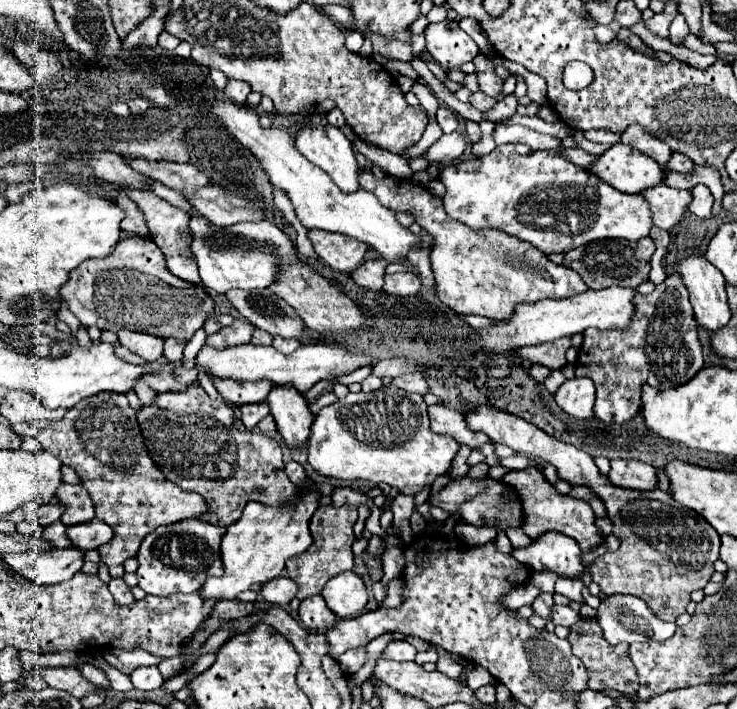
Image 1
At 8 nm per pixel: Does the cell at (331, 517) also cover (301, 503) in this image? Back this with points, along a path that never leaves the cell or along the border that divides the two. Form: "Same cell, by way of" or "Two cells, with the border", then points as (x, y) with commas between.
Two cells, with the border (295, 557), (305, 552), (312, 544), (313, 537), (310, 531), (310, 521), (320, 506)

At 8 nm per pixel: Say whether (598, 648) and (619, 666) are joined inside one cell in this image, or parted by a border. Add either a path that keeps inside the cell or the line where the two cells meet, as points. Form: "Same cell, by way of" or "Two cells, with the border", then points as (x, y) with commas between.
Same cell, by way of (604, 654)

